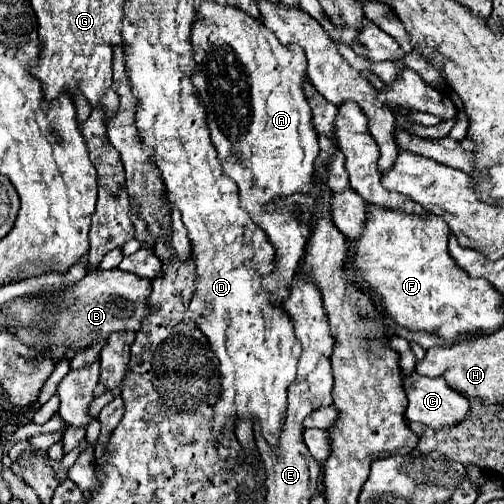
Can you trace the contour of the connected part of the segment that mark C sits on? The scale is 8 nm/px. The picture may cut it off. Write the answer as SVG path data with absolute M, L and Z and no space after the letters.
M413 374L411 378L403 378L403 382L405 382L405 390L407 390L407 400L409 400L405 416L411 422L421 422L433 430L443 430L443 428L461 424L471 410L469 400L463 398L461 394L455 394L455 390L451 390L447 386L445 378L423 378L419 374Z

